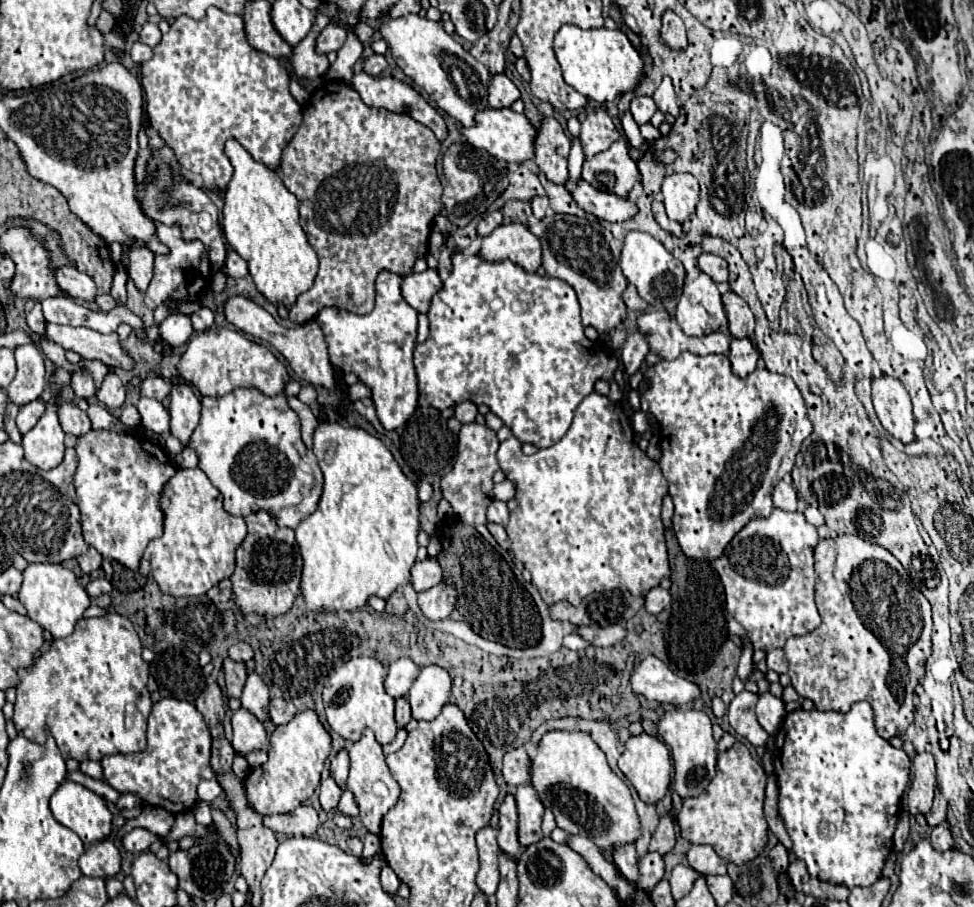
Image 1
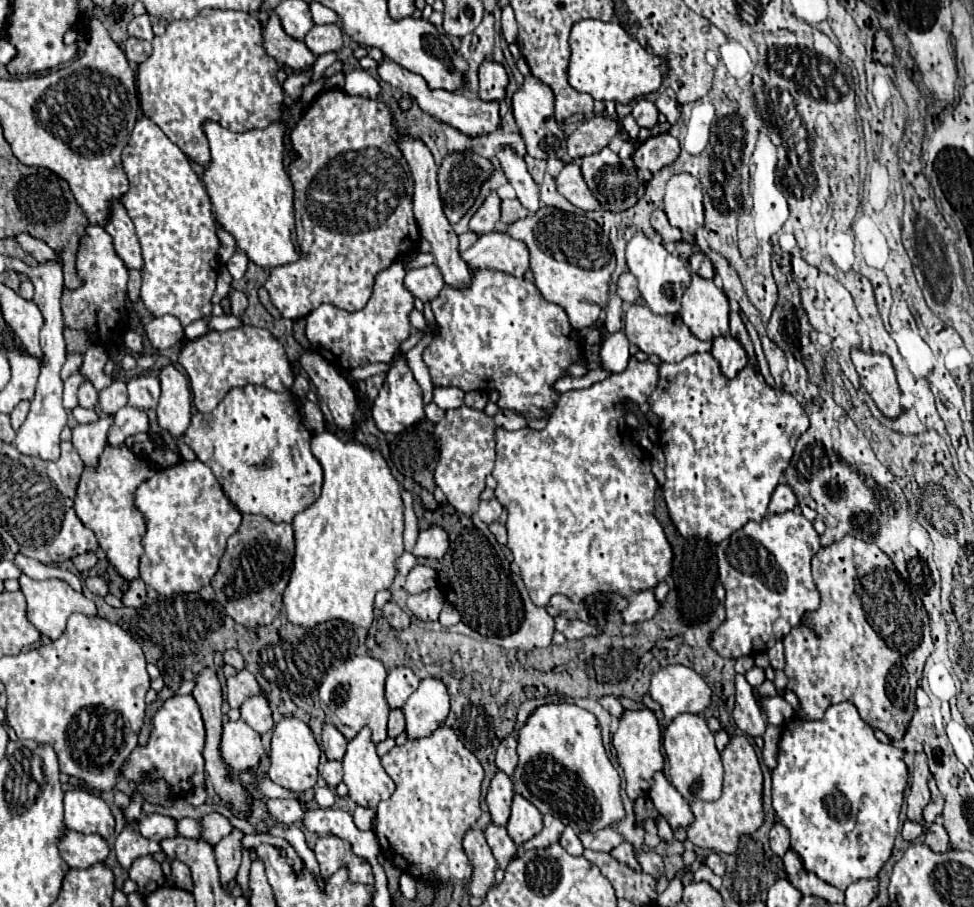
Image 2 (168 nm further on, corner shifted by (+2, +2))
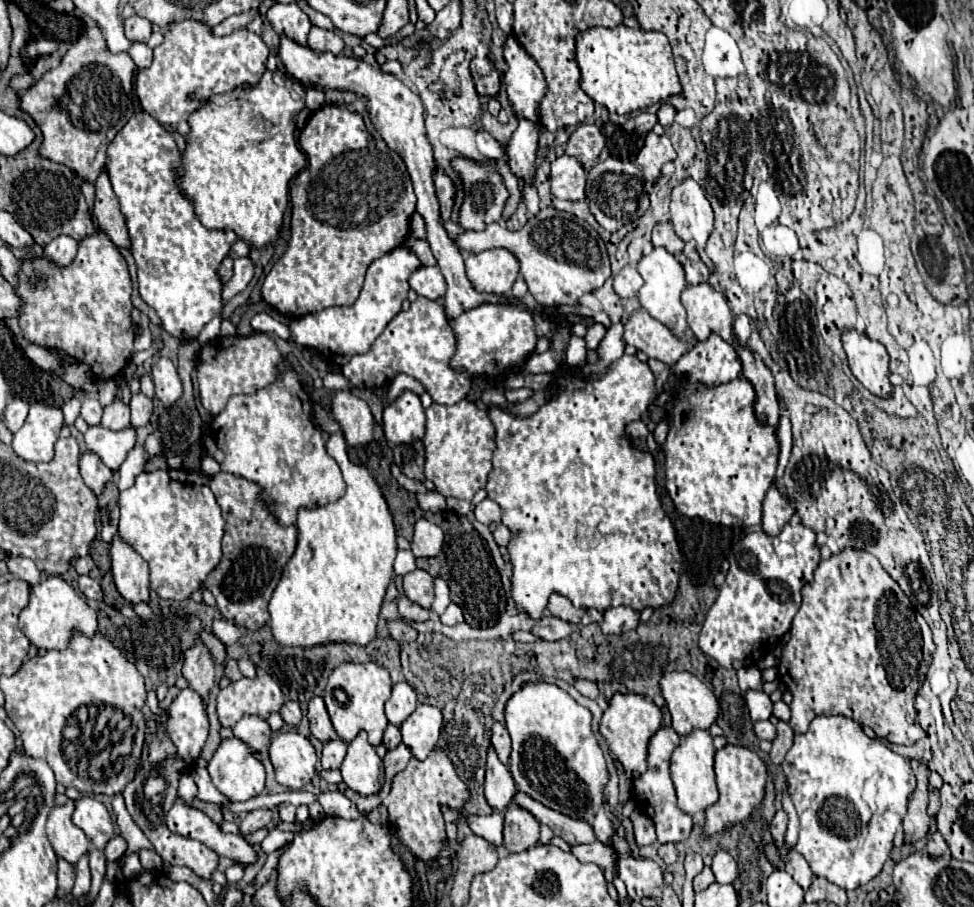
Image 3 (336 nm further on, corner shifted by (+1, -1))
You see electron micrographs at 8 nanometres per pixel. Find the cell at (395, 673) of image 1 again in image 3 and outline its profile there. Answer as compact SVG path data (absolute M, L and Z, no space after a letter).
M398 682L392 686L392 696L386 702L386 718L390 724L400 726L418 706L416 690L408 682Z

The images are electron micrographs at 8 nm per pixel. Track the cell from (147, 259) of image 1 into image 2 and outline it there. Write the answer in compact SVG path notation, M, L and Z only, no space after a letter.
M117 199L111 201L111 213L105 223L105 231L113 237L115 251L125 261L125 265L129 269L141 269L143 257L141 257L137 233L133 229L133 221L125 213L125 207L121 205L121 201Z

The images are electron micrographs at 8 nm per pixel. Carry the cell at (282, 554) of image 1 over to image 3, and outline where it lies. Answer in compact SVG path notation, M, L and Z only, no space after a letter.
M218 472L212 476L210 488L222 508L226 534L222 538L222 560L206 578L204 588L214 594L216 606L226 620L236 626L258 630L270 620L268 602L278 586L282 568L294 554L298 530L296 526L282 528L276 524L274 516L258 502L260 490L254 482Z

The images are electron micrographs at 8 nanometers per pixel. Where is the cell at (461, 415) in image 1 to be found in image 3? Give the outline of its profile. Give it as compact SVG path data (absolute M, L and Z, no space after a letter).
M418 296L418 300L412 302L408 312L400 312L398 316L394 316L394 320L380 334L380 338L372 344L370 352L354 356L342 368L342 374L356 388L374 390L380 384L392 382L396 374L404 372L408 376L418 378L434 402L456 404L466 398L470 390L470 376L466 372L454 372L448 366L454 350L456 350L456 338L452 328L448 326L444 308L438 302Z

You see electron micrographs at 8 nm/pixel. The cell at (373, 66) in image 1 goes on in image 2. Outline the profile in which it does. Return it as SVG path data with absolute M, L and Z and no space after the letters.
M383 61L379 63L379 77L395 87L399 87L405 95L409 95L411 99L417 101L417 105L429 113L431 117L459 129L461 133L469 135L469 137L475 137L475 135L483 135L483 133L491 133L495 131L499 125L501 125L501 119L499 119L499 103L497 101L481 101L481 99L469 99L461 93L451 93L451 91L445 91L445 89L431 89L427 85L427 81L421 77L421 75L415 75L415 73L409 73L407 69L403 69L401 65L393 63L393 61Z

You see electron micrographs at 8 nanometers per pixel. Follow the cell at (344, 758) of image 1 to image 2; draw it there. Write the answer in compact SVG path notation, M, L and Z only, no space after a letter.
M331 721L323 723L321 741L323 741L323 751L325 751L325 755L329 759L337 759L337 761L343 759L345 747L347 747L347 739L337 731L337 727Z

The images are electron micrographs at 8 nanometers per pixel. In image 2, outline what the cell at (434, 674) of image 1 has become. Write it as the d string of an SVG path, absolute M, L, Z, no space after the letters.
M435 677L423 679L419 689L409 697L401 711L405 715L407 741L433 735L433 731L441 727L449 715L449 693L443 681Z

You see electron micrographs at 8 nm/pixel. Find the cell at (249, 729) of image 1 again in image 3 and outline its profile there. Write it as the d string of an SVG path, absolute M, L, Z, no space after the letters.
M236 736L224 738L224 740L220 742L218 750L214 752L214 756L212 756L210 764L208 764L208 772L210 772L212 784L214 784L224 796L228 796L232 802L242 802L242 800L254 798L254 796L258 796L258 794L264 790L266 774L264 774L262 762L254 756L252 748L250 748L244 740L238 740Z

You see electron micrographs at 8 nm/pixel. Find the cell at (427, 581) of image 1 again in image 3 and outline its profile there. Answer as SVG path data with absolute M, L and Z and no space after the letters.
M414 570L410 574L404 576L404 594L424 606L424 608L430 608L432 600L434 600L434 578L424 572L424 570Z

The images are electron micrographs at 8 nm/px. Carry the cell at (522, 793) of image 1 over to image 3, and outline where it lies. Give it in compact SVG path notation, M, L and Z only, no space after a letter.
M512 804L504 816L504 848L512 854L524 852L538 844L540 822L518 804Z

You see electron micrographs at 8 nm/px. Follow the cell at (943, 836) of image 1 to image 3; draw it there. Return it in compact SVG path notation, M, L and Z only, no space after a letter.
M934 832L934 834L928 838L926 850L928 850L928 854L930 854L930 856L934 856L934 858L950 854L950 850L948 850L948 844L944 842L944 838L942 838L942 834L940 834L940 832Z

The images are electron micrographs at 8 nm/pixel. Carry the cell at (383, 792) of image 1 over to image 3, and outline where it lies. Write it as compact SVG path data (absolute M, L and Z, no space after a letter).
M360 732L352 742L348 742L348 752L340 772L344 784L360 796L378 794L384 786L386 778L382 758L376 754L376 748L368 742L366 732Z

